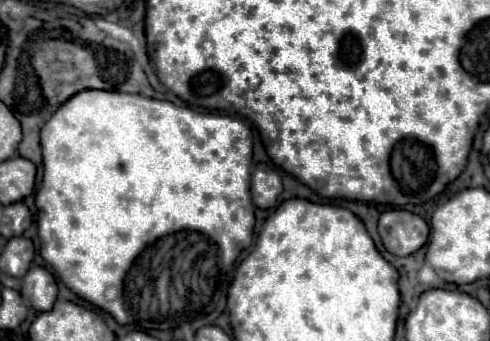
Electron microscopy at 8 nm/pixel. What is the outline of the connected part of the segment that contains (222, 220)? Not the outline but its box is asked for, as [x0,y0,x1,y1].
[36,90,254,324]

